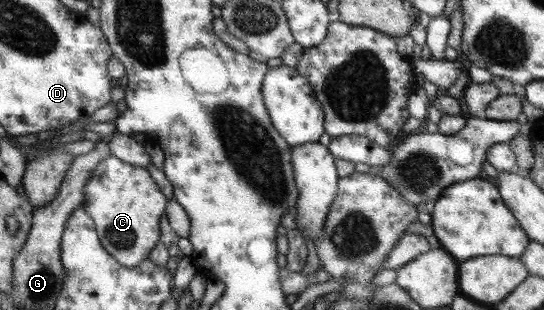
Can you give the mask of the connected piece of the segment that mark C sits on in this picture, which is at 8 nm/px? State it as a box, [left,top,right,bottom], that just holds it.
[83,156,166,268]

